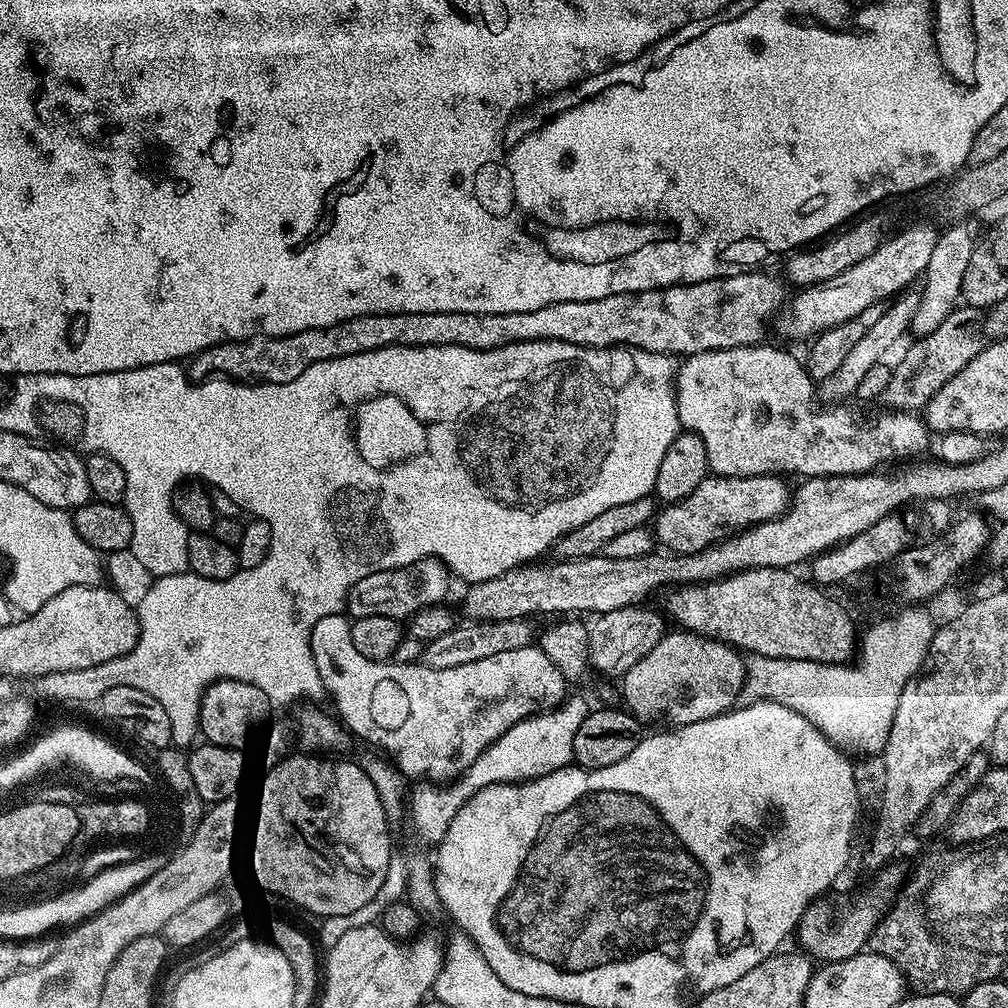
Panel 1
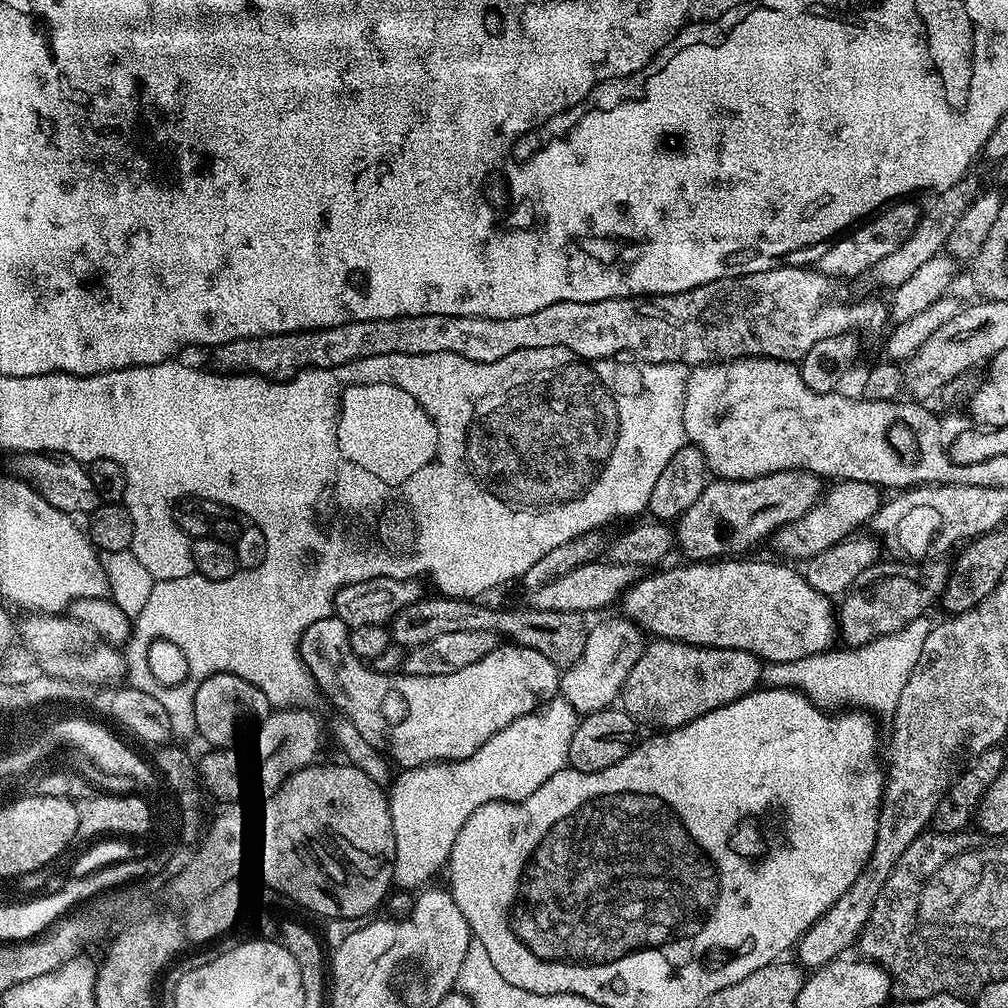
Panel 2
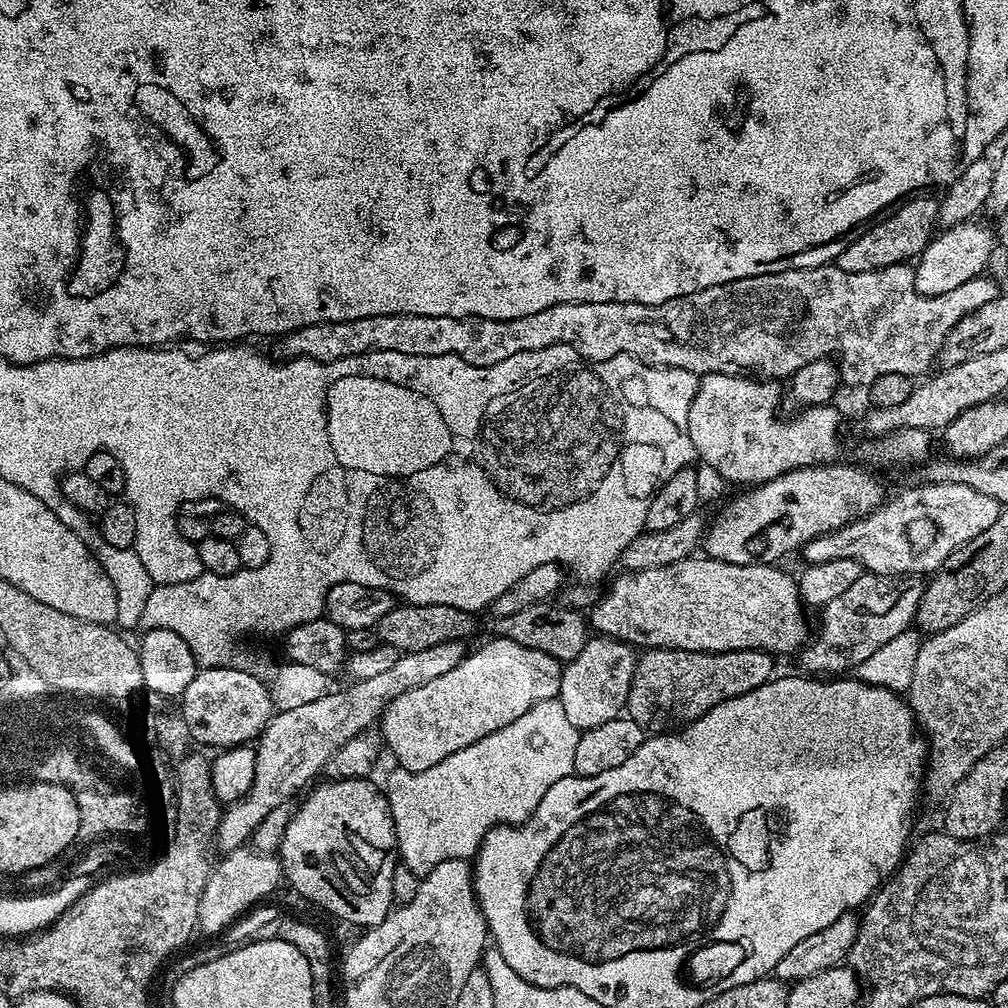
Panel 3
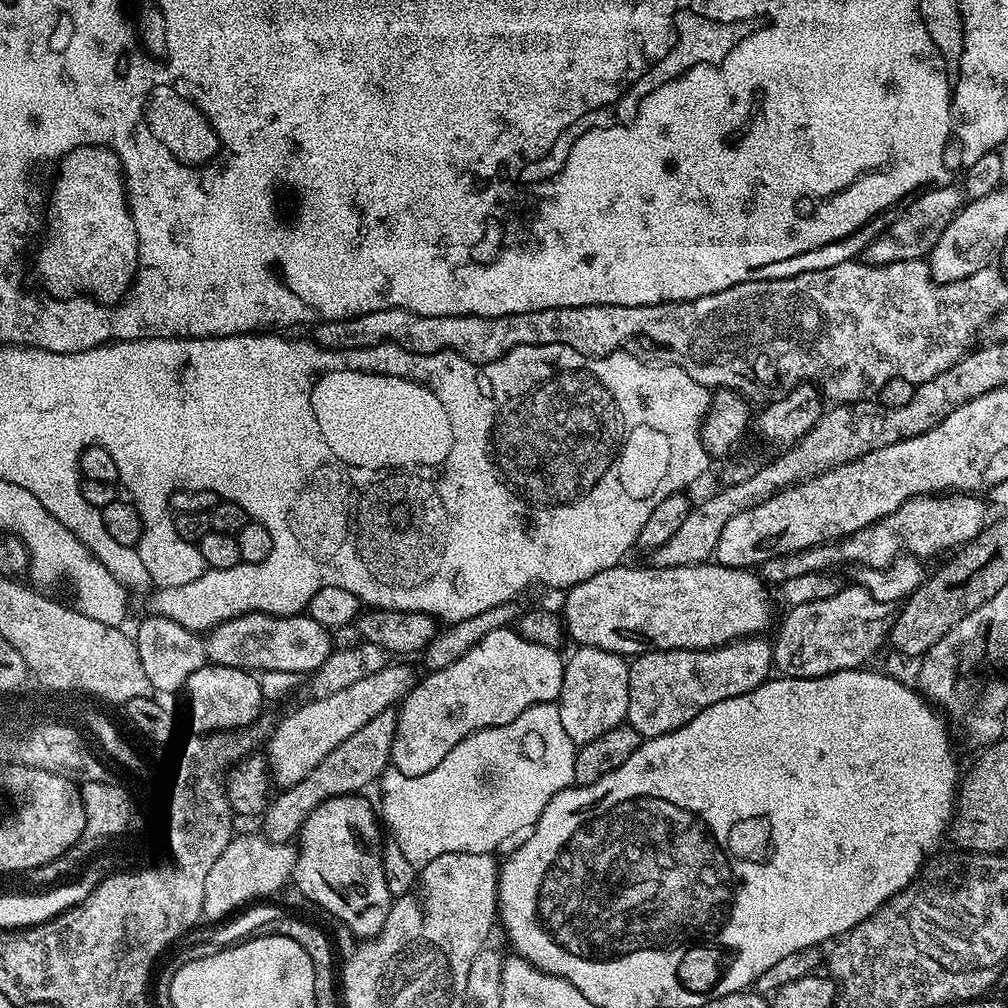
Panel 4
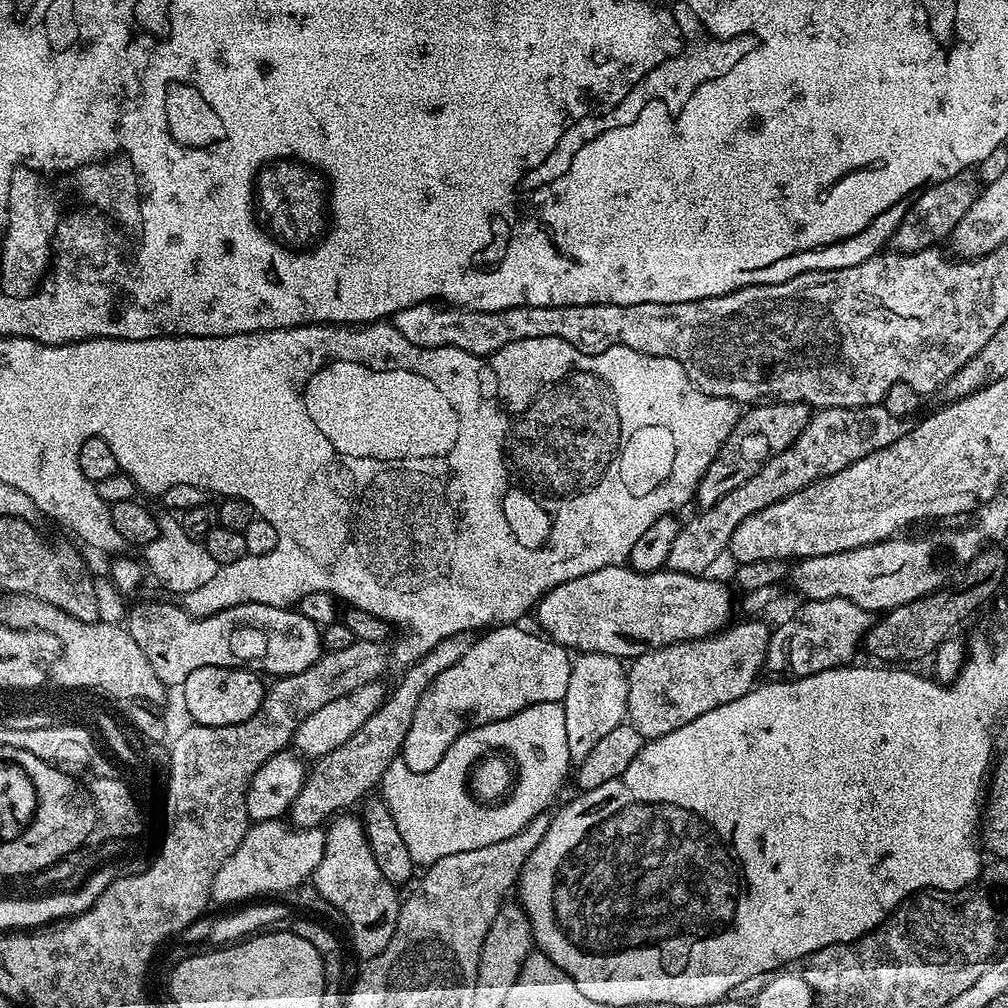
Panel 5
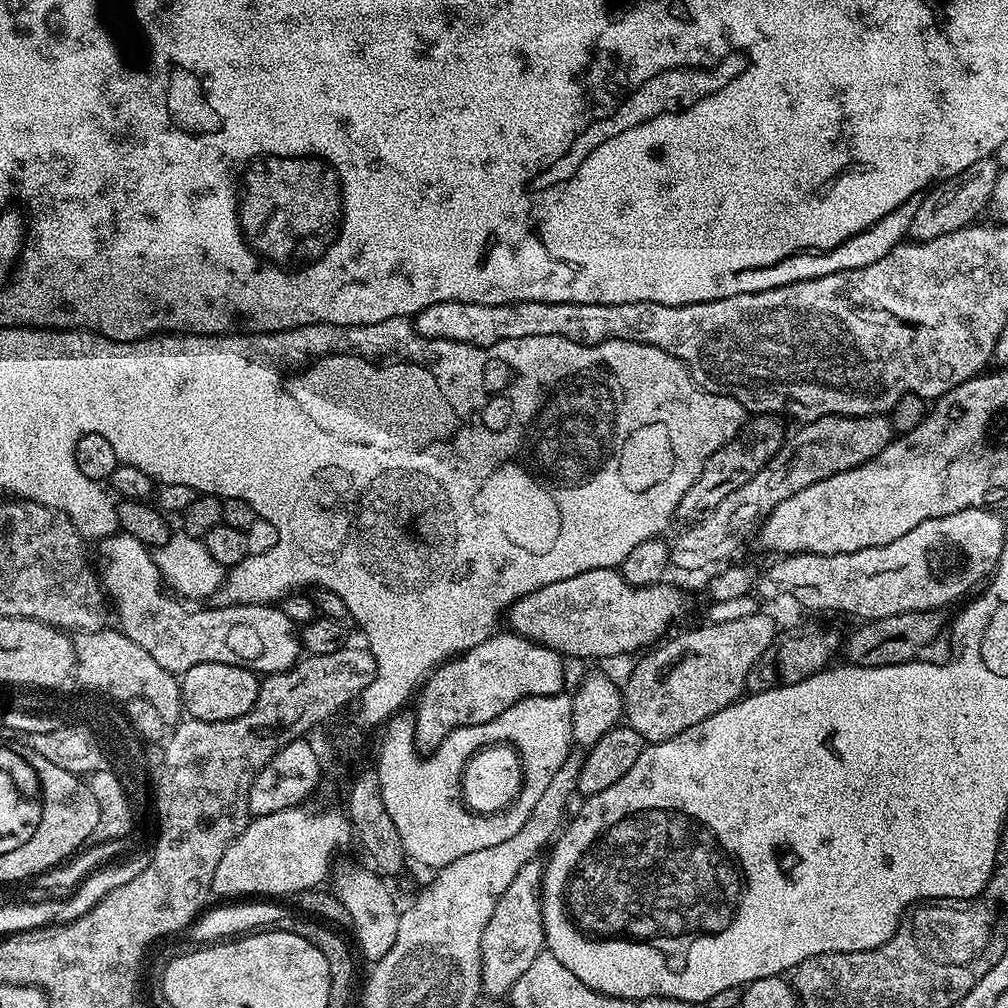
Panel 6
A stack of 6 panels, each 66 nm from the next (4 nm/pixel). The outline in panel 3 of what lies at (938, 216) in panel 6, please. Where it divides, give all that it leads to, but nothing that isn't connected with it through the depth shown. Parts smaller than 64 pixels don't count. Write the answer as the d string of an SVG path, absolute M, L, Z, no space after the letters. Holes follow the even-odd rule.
M916 194L905 199L895 210L889 211L883 218L872 223L870 230L853 238L850 246L846 246L842 254L838 254L834 263L850 274L866 274L882 270L886 266L915 261L924 247L931 242L938 228L940 206L935 199L931 200L928 196L931 195Z

